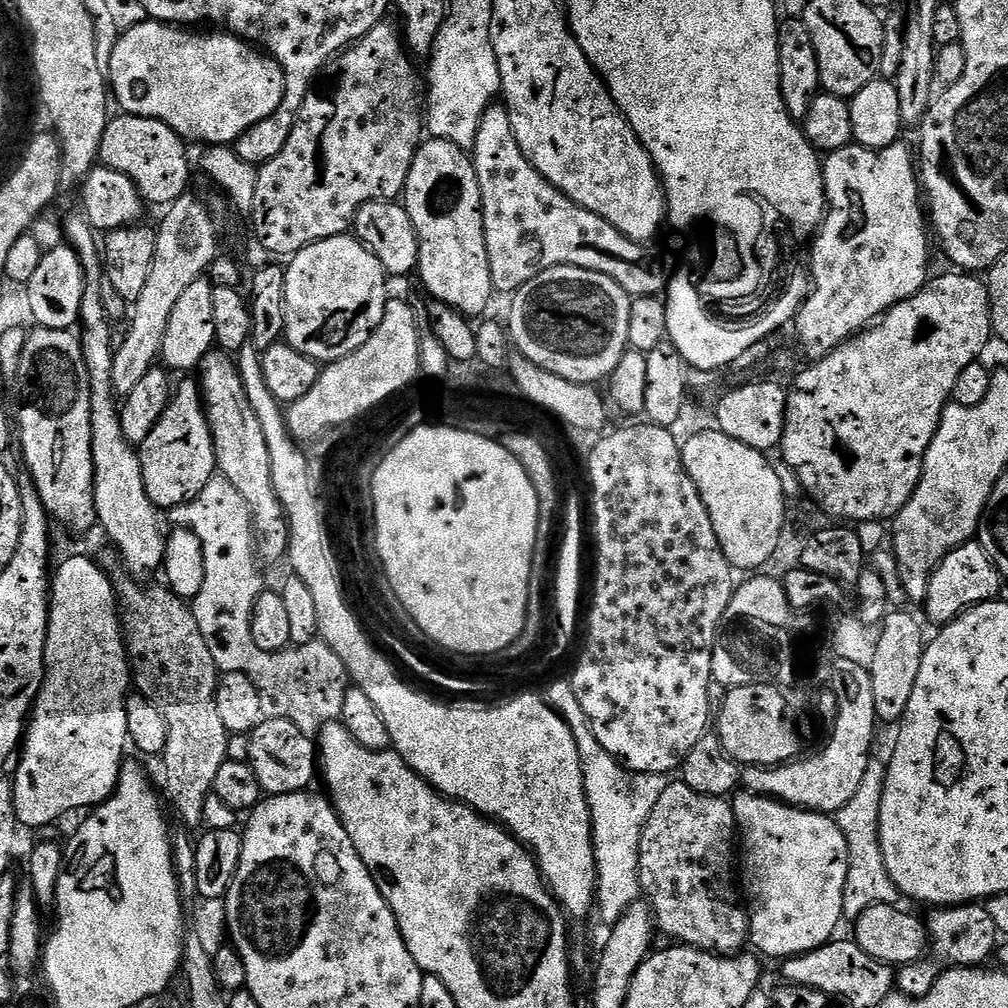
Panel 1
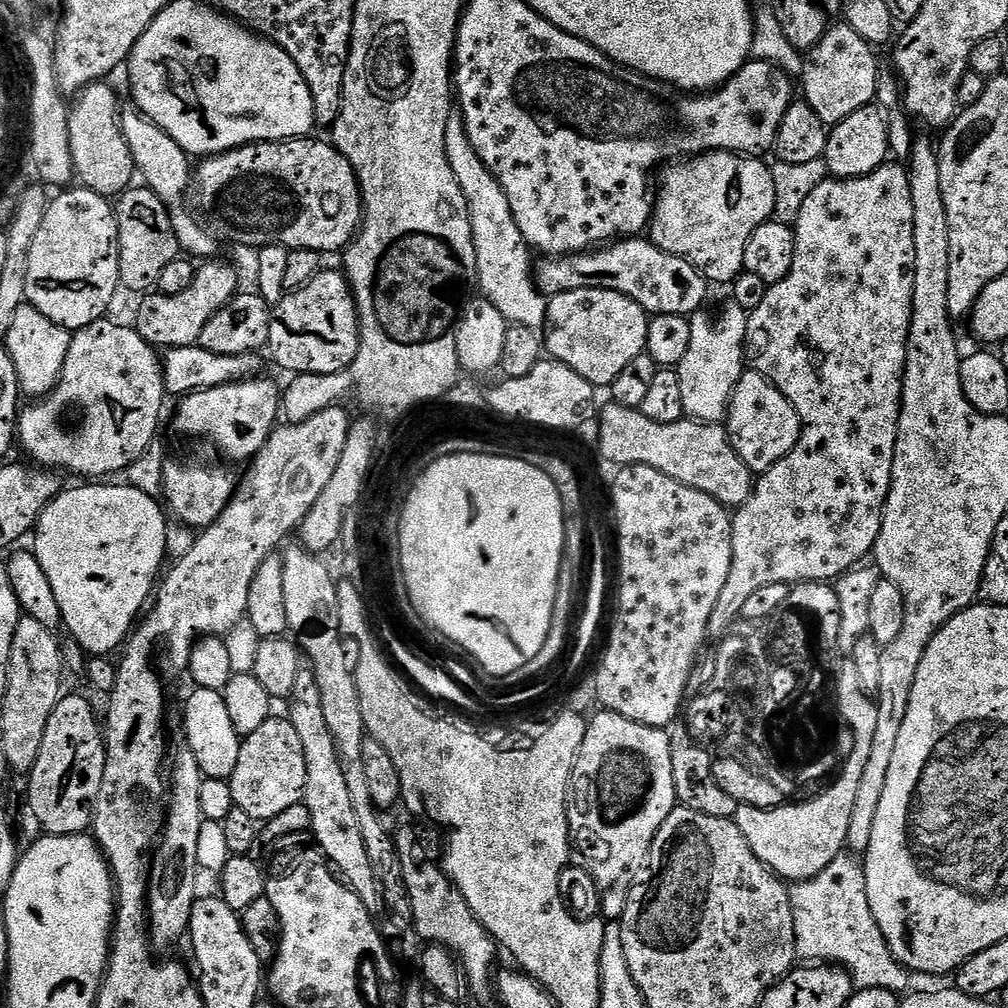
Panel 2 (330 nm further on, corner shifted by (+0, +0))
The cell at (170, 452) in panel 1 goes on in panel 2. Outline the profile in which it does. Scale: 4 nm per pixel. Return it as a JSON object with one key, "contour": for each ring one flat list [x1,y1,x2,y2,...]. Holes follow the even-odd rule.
{"contour":[[257,378,191,392,176,408,176,428,184,436,201,436,217,444,232,460,251,461,266,446,282,416,282,388,272,380]]}

